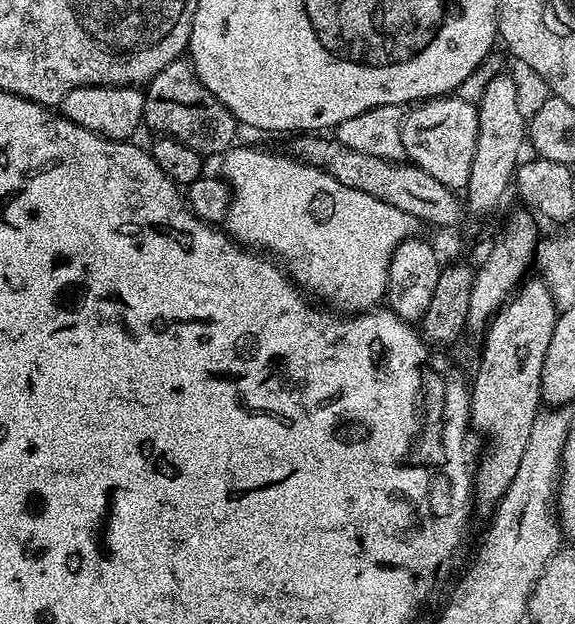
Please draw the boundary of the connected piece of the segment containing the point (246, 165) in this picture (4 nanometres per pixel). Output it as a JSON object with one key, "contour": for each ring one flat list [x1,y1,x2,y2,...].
{"contour":[[237,148,227,149,221,157,221,176,231,186,226,232,244,247,274,255,296,285,306,290,312,298,326,303,332,310,354,315,376,308,387,295,387,276,393,251,397,251,402,241,418,234,415,232,421,228,420,222,413,215,373,195,338,183,316,167,312,171,282,170,279,155]]}

